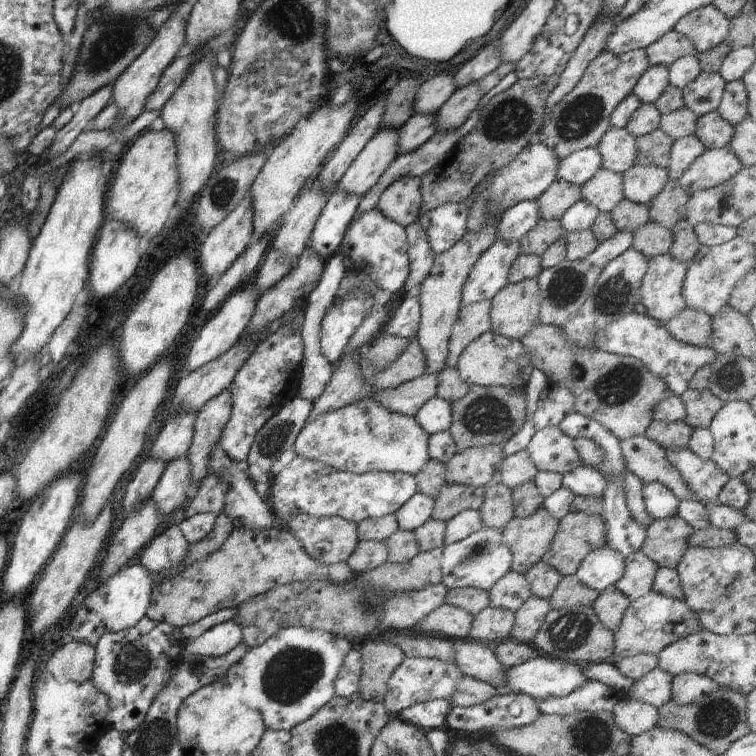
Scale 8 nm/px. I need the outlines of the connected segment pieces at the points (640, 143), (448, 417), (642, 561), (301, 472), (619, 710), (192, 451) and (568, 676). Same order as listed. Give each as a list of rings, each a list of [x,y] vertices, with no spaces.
[[[659,128],[635,137],[636,139],[636,165],[648,165],[660,168],[668,168],[670,164],[670,150],[672,140],[668,134]]]
[[[432,397],[418,410],[415,419],[429,435],[446,432],[452,422],[452,405],[443,398]]]
[[[641,550],[633,552],[626,557],[624,576],[614,586],[631,601],[646,596],[652,591],[658,567]]]
[[[296,456],[271,480],[268,498],[281,526],[286,526],[297,514],[316,518],[341,516],[348,522],[359,523],[364,519],[378,520],[395,512],[418,493],[413,475],[402,472],[366,472],[352,474],[336,470],[318,460]]]
[[[624,694],[612,710],[614,722],[628,736],[634,737],[652,730],[658,722],[658,710],[651,704],[632,700]]]
[[[226,388],[197,411],[193,437],[186,458],[192,466],[192,479],[202,480],[208,474],[212,450],[222,436],[224,425],[230,420],[232,396]]]
[[[541,654],[534,660],[528,660],[520,666],[514,668],[507,668],[504,672],[506,680],[508,680],[507,690],[511,692],[518,692],[531,696],[535,701],[539,702],[546,700],[548,697],[565,697],[576,690],[580,690],[586,682],[590,682],[584,672],[582,672],[582,665],[571,663],[562,659],[554,659],[548,655]]]

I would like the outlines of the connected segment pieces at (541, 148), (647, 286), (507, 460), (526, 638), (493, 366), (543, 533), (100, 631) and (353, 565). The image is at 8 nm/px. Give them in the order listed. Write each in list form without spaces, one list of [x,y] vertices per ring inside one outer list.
[[[532,141],[508,166],[492,173],[492,180],[488,180],[485,191],[476,194],[476,200],[472,200],[472,206],[468,208],[466,232],[480,232],[488,222],[494,220],[495,212],[503,213],[519,202],[536,200],[557,179],[558,166],[560,160],[548,146]]]
[[[669,254],[652,256],[648,259],[648,272],[644,274],[640,286],[641,303],[646,308],[646,315],[661,322],[669,321],[688,306],[682,296],[682,284],[687,273],[687,263],[674,260]]]
[[[527,449],[504,457],[499,470],[501,483],[511,490],[530,482],[539,472]]]
[[[530,597],[514,612],[510,638],[531,644],[551,609],[549,599]]]
[[[492,330],[490,332],[486,332],[484,334],[481,334],[476,340],[473,340],[464,350],[462,351],[462,354],[460,355],[460,358],[457,358],[458,364],[456,364],[456,370],[458,370],[460,376],[463,378],[463,381],[466,382],[466,384],[472,385],[482,385],[484,387],[492,387],[492,386],[502,386],[506,388],[525,388],[527,386],[527,381],[530,380],[531,373],[534,372],[533,366],[530,364],[530,361],[528,360],[528,357],[526,356],[528,352],[524,350],[524,346],[522,346],[522,343],[518,340],[512,340],[508,337],[499,335],[494,333]]]
[[[544,506],[530,516],[514,516],[502,531],[502,544],[512,555],[511,570],[525,574],[542,556],[556,536],[559,521]]]
[[[141,564],[127,566],[114,576],[110,576],[108,580],[104,580],[104,583],[100,583],[98,588],[85,598],[81,608],[76,612],[70,624],[70,636],[73,641],[95,647],[105,632],[120,632],[138,624],[144,616],[147,616],[153,591],[152,584],[154,584],[152,572]]]
[[[359,541],[346,564],[354,574],[364,574],[382,566],[388,558],[388,545],[385,541]]]

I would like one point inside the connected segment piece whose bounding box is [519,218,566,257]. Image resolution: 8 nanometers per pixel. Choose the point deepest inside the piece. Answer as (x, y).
(535, 242)

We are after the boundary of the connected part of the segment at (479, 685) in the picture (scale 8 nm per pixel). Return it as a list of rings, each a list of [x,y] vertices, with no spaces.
[[[465,675],[456,686],[456,692],[449,703],[454,707],[470,707],[503,693],[501,688],[494,688],[486,682]]]

